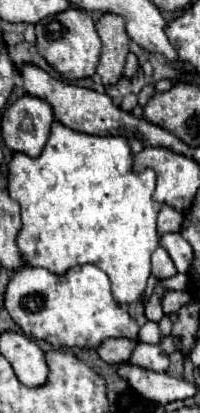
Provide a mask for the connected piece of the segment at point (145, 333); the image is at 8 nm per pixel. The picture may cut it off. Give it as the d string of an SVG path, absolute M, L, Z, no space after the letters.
M148 322L140 328L140 336L138 336L140 342L152 342L152 344L158 344L160 342L160 330L158 330L158 324L156 322Z

